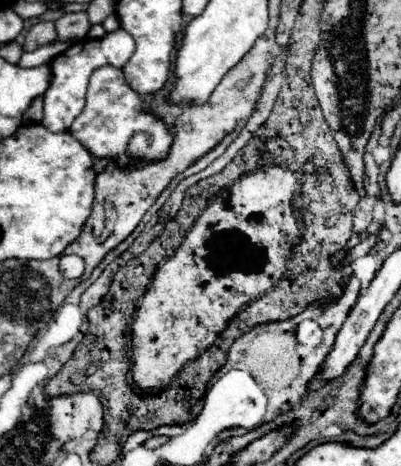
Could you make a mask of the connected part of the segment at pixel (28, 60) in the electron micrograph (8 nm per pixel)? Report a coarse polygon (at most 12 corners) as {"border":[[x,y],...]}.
{"border":[[74,39],[24,51],[18,65],[36,67],[68,49]]}

